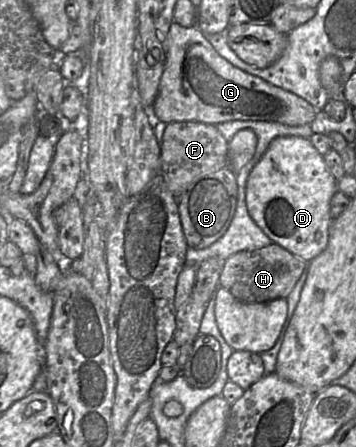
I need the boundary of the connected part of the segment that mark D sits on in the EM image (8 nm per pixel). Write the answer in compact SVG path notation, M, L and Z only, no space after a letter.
M281 136L271 141L250 172L246 204L251 218L273 243L309 263L327 247L333 221L330 201L337 191L337 180L309 138Z

